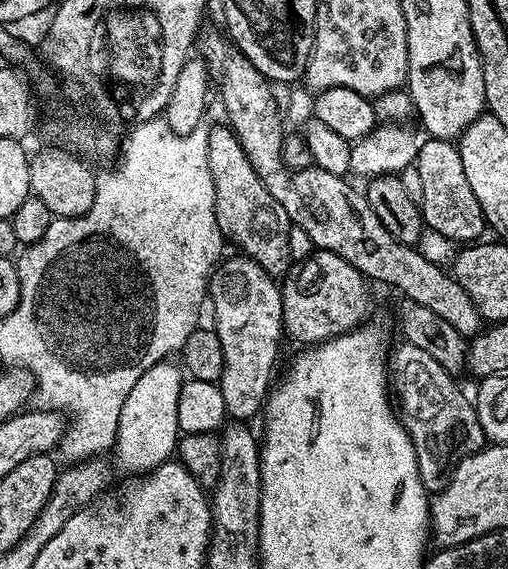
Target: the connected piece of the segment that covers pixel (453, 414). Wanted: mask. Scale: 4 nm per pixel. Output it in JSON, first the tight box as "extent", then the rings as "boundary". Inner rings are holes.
{"extent":[390,342,486,494],"boundary":[[[400,342],[397,348],[395,345],[391,353],[390,380],[404,428],[412,434],[424,489],[430,494],[440,492],[448,485],[450,473],[460,460],[485,447],[486,437],[478,422],[475,403],[469,397],[467,400],[463,390],[452,381],[453,373],[438,366],[426,350],[407,342]]]}

